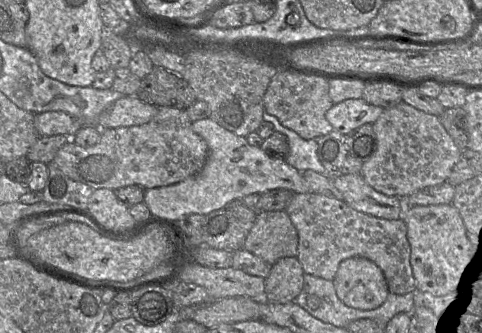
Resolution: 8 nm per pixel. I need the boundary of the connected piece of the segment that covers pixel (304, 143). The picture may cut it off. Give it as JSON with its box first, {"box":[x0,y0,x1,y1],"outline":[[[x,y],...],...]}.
{"box":[263,111,328,174],"outline":[[[266,111],[264,112],[263,119],[271,122],[274,125],[275,131],[287,136],[290,151],[285,160],[289,165],[300,172],[314,170],[320,174],[328,174],[327,169],[318,157],[318,143],[314,138],[302,138],[297,132],[284,126],[276,116]]]}

